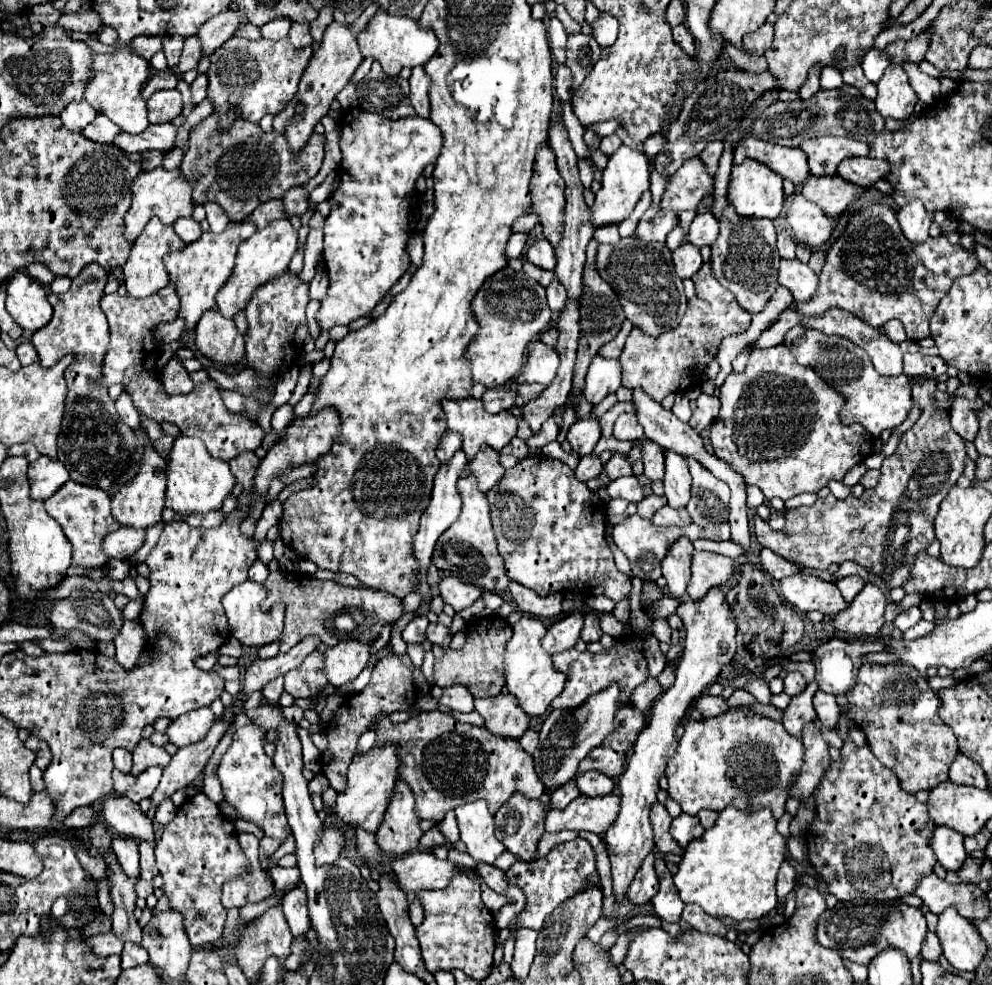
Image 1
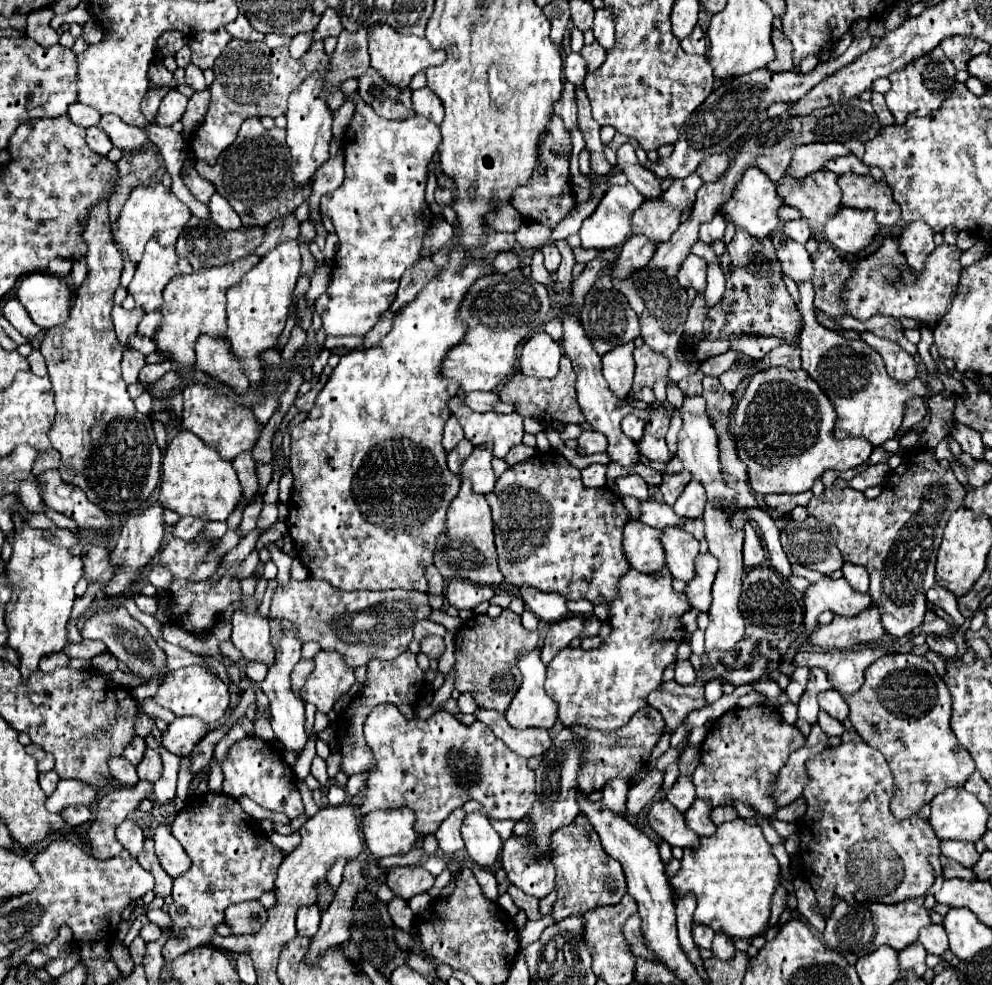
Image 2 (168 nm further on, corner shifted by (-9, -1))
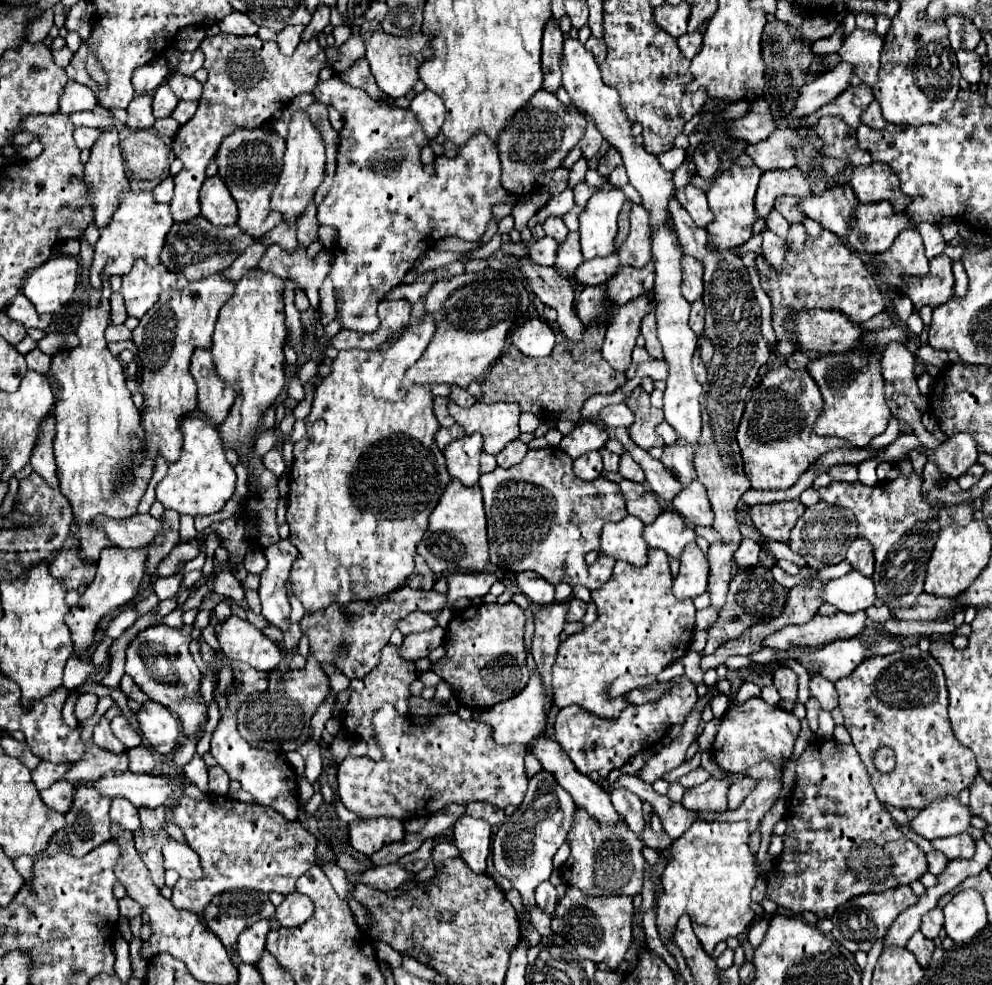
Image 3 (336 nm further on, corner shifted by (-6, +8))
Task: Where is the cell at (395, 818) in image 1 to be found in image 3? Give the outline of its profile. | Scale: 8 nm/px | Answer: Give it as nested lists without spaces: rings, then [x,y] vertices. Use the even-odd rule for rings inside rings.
[[[358,819],[348,825],[348,845],[366,857],[400,839],[404,839],[404,823],[398,819]]]

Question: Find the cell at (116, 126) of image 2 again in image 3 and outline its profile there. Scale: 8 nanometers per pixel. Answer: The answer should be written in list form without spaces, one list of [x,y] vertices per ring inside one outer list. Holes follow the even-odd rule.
[[[96,105],[90,111],[80,111],[80,113],[72,113],[70,121],[78,127],[78,125],[86,125],[86,127],[96,127],[96,129],[104,129],[112,125],[112,113],[100,105]]]

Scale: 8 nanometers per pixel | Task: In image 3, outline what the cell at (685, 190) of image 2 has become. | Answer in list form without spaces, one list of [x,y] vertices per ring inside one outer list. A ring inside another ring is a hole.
[[[640,205],[632,207],[630,213],[630,235],[628,239],[618,247],[620,265],[630,265],[636,269],[642,269],[652,259],[650,253],[650,225],[648,225],[648,213],[640,209]]]

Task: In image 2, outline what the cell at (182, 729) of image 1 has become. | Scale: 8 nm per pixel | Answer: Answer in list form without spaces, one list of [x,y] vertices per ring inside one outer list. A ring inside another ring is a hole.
[[[197,716],[175,718],[175,722],[169,724],[167,732],[163,734],[163,746],[177,756],[187,756],[205,734],[207,734],[205,720]]]

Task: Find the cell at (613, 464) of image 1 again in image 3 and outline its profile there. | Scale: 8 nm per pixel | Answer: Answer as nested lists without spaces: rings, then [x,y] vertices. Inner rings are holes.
[[[602,449],[600,455],[604,459],[604,471],[618,471],[618,459],[620,459],[620,455],[616,455],[616,453],[608,451],[608,449]]]

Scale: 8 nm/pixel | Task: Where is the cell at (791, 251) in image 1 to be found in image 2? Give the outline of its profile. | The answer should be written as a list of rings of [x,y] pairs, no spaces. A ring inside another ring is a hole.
[[[791,220],[791,222],[785,222],[783,232],[785,232],[791,240],[795,240],[795,242],[799,242],[799,244],[805,244],[805,242],[809,240],[809,236],[811,236],[809,226],[807,226],[805,220]]]

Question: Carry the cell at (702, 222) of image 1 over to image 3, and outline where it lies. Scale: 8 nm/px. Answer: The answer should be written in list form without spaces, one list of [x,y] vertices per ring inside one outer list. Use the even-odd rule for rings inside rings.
[[[688,183],[686,187],[676,191],[676,201],[690,213],[692,221],[698,227],[706,227],[712,221],[712,213],[708,211],[708,201],[704,191],[700,191],[694,183]]]

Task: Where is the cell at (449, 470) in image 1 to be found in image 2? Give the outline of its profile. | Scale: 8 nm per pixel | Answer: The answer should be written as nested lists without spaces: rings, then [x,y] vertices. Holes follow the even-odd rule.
[[[461,440],[459,446],[447,454],[447,466],[455,476],[461,476],[461,464],[467,460],[471,450],[473,450],[473,444],[469,440]]]

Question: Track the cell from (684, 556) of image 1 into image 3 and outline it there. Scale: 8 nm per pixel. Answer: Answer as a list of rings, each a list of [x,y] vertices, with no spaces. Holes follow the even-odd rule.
[[[664,509],[654,523],[646,525],[642,535],[648,547],[664,549],[672,557],[678,557],[684,545],[696,539],[694,529],[688,527],[684,519],[676,511],[670,511],[670,509]]]

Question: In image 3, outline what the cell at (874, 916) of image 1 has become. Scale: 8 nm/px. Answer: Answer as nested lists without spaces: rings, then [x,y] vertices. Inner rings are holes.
[[[898,885],[894,889],[882,891],[882,893],[866,893],[866,895],[858,895],[854,899],[850,899],[844,907],[836,909],[836,915],[832,917],[834,923],[834,939],[848,949],[850,953],[856,951],[868,951],[876,939],[884,937],[888,927],[894,923],[894,919],[900,915],[900,911],[908,909],[910,905],[916,903],[916,895],[912,893],[912,889],[908,885]]]

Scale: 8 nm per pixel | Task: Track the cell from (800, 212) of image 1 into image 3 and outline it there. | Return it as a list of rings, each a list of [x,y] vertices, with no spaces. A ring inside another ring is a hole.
[[[874,203],[858,205],[856,223],[846,239],[846,245],[860,253],[882,253],[890,249],[892,241],[904,229],[916,229],[906,211],[894,211],[892,203]]]

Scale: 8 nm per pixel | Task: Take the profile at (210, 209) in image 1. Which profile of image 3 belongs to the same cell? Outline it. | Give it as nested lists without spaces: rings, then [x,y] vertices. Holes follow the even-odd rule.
[[[218,175],[206,177],[202,191],[200,191],[200,203],[202,203],[202,217],[206,217],[214,225],[234,225],[236,223],[236,201],[232,199],[228,187],[222,183]]]

